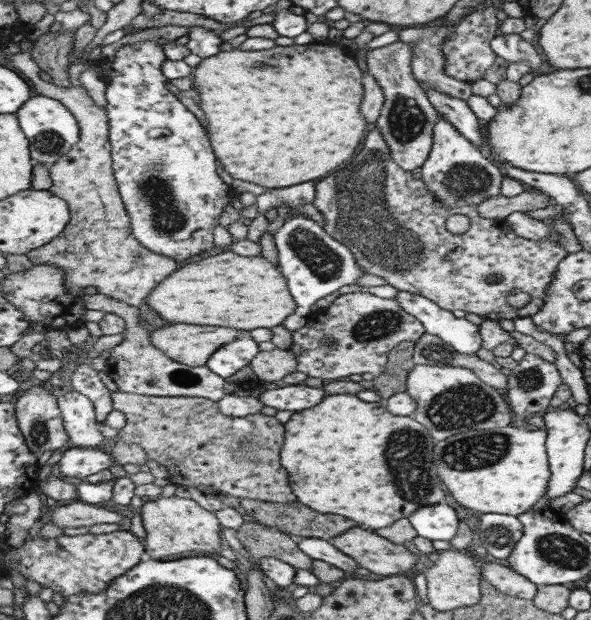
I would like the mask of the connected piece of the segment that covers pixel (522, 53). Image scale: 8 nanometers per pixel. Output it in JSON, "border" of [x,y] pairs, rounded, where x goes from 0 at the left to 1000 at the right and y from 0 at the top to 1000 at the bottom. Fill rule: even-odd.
{"border":[[[844,53],[831,68],[831,76],[844,92],[856,94],[861,100],[890,98],[892,103],[902,103],[897,116],[910,116],[915,103],[915,90],[905,84],[905,77],[878,61],[878,55]]]}

